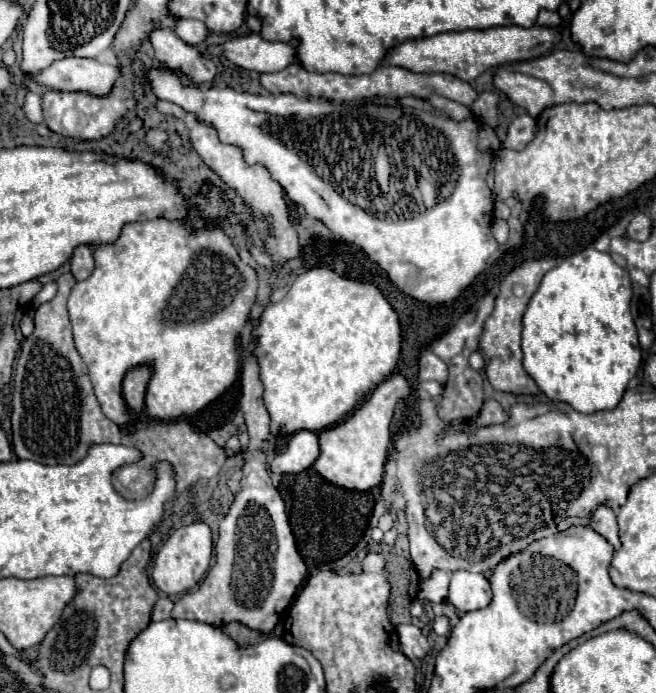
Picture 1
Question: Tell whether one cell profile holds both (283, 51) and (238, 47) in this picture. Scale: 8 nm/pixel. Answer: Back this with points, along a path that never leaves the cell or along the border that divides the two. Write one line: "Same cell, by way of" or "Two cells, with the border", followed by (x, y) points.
Same cell, by way of (249, 61)

